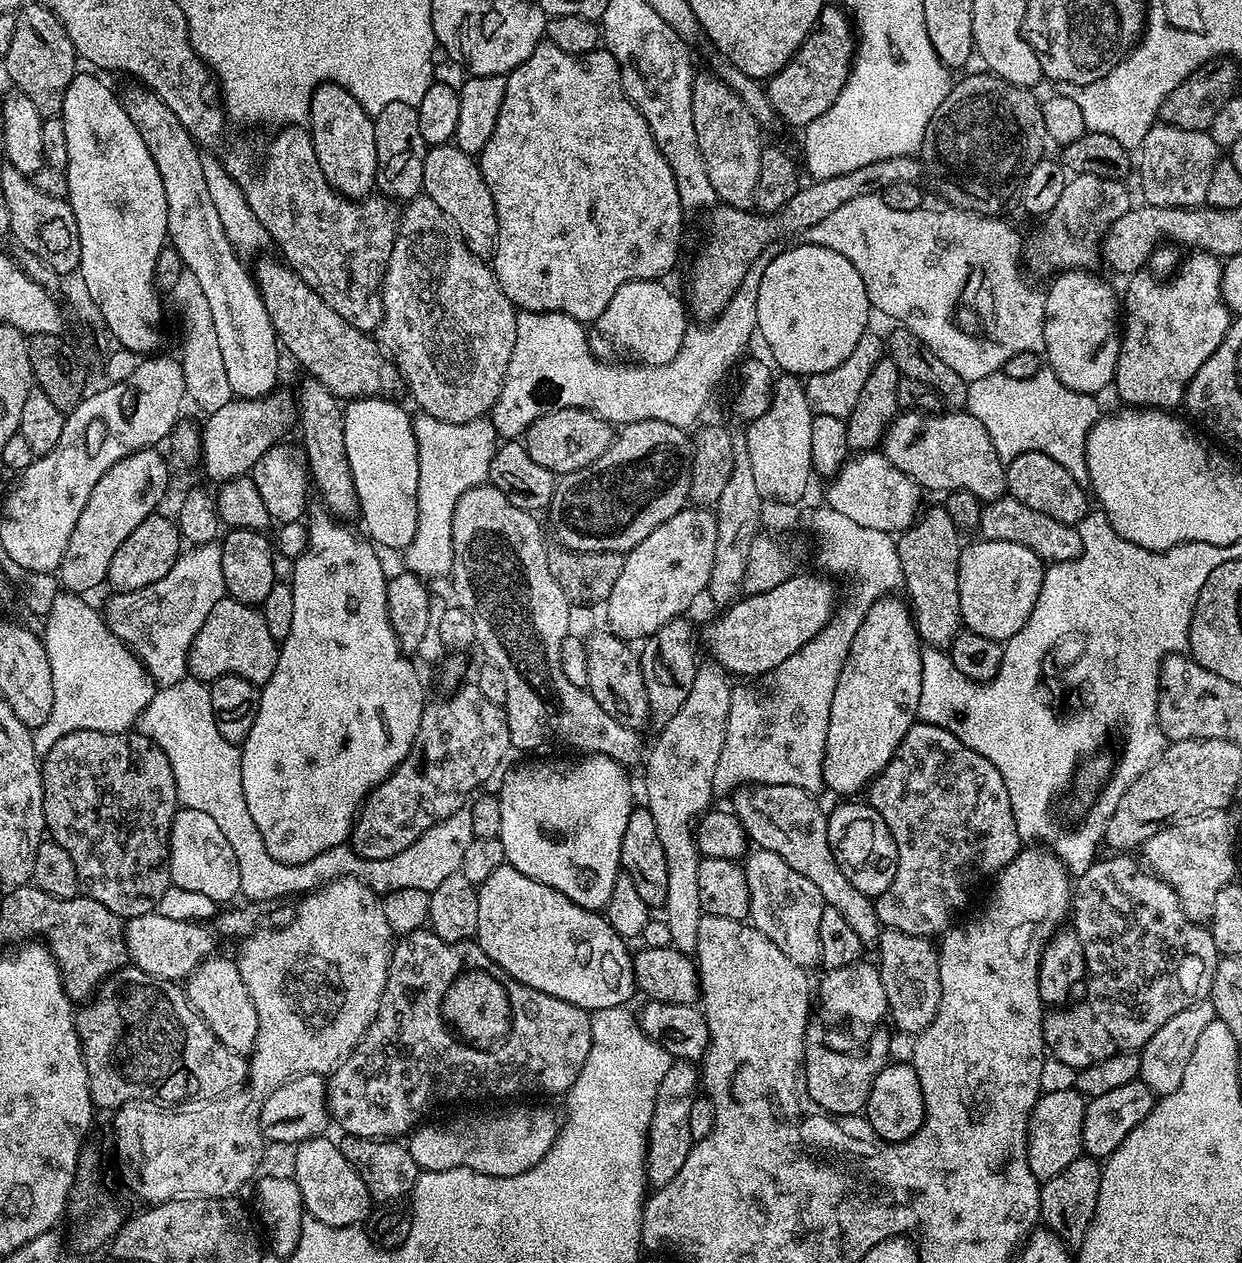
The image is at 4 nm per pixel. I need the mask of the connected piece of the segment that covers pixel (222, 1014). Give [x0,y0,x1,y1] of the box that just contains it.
[186,954,258,1054]

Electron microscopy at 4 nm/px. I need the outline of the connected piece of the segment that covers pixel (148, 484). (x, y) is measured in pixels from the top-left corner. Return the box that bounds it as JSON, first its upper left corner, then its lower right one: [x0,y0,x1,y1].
[58,447,168,594]

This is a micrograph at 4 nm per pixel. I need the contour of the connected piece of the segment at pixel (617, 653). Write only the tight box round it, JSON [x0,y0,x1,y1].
[585,630,651,730]

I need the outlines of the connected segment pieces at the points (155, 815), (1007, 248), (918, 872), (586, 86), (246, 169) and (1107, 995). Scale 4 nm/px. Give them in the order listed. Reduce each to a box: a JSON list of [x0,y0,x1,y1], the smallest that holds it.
[[42,730,178,918],[802,195,1021,382],[866,722,1022,937],[478,42,686,322],[222,126,400,334],[1044,855,1218,1070]]

